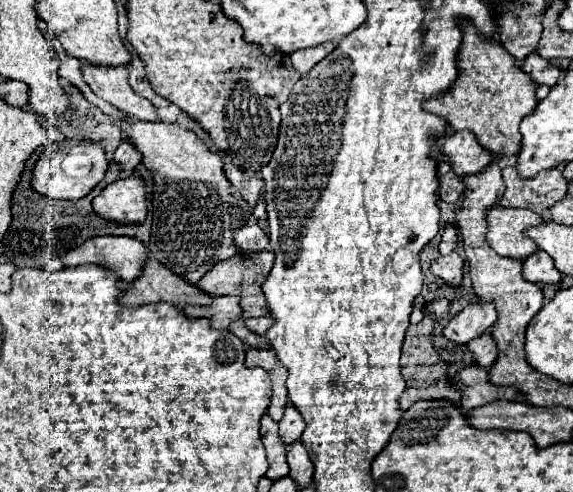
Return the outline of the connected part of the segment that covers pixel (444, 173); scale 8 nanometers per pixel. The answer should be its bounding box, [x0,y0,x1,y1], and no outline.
[438,163,464,203]

